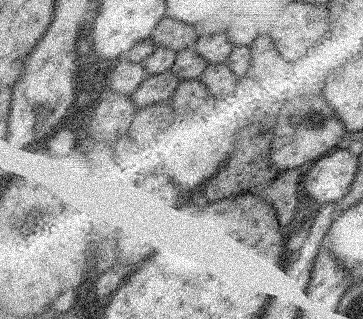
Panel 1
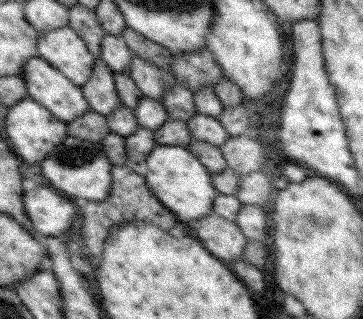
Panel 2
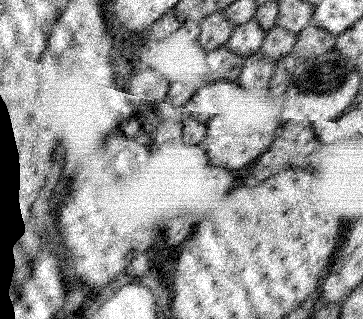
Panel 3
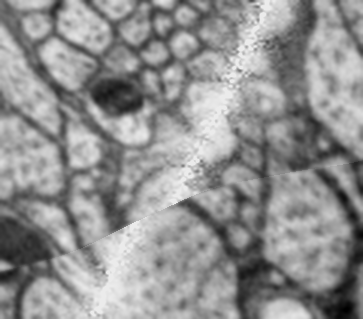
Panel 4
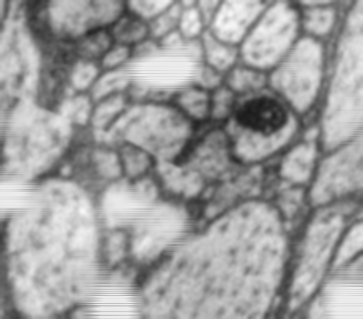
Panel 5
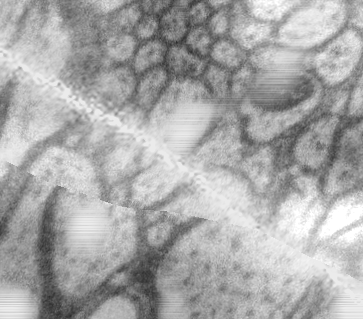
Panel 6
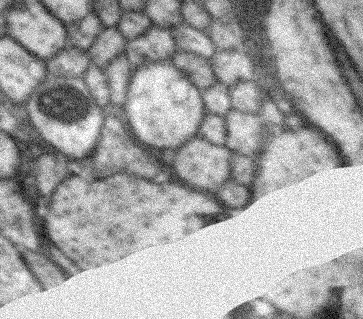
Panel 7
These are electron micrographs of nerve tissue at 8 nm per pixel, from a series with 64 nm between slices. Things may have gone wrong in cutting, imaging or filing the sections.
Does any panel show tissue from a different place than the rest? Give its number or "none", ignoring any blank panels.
none

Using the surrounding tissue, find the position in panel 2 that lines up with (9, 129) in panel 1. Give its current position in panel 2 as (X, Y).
(348, 161)

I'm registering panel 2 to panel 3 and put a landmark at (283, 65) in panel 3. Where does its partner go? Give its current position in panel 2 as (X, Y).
(113, 138)

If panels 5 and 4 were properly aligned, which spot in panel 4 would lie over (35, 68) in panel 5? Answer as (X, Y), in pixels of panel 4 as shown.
(306, 52)

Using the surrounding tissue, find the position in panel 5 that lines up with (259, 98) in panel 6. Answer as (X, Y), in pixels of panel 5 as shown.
(247, 119)

